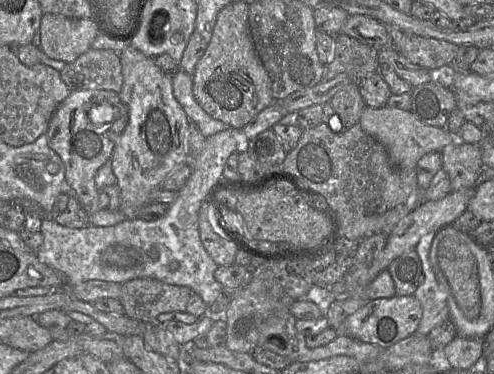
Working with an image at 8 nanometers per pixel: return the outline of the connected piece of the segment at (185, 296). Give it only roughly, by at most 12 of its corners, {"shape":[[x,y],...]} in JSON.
{"shape":[[142,277],[121,284],[127,317],[185,312],[186,286]]}

